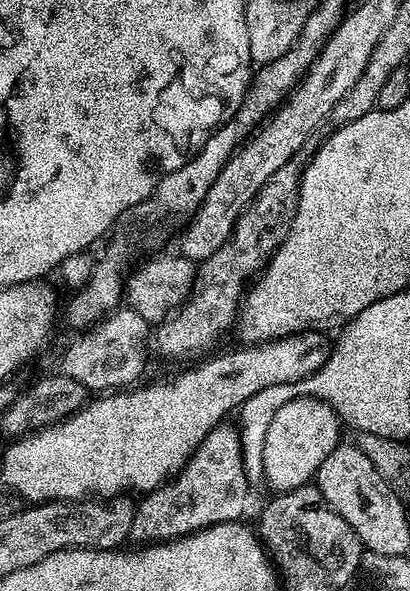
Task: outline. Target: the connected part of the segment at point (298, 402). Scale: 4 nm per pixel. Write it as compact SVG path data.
M296 397L278 407L278 413L266 431L263 480L268 481L277 494L309 484L317 469L332 454L334 443L341 440L340 428L342 422L336 412L317 397Z

